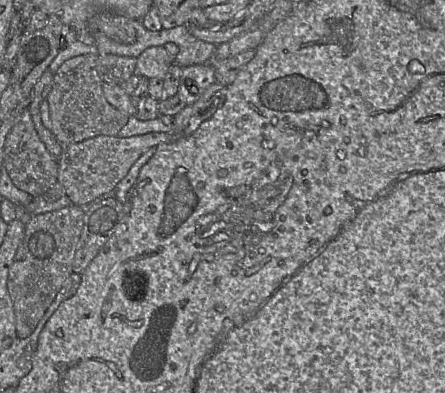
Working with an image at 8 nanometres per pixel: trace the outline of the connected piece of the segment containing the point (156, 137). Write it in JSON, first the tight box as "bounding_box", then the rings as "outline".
{"bounding_box":[58,132,175,206],"outline":[[[151,132],[132,137],[96,136],[79,143],[61,144],[62,154],[58,159],[60,183],[71,202],[86,206],[98,197],[115,189],[128,174],[133,164],[152,147],[169,142],[175,136],[163,132]]]}

